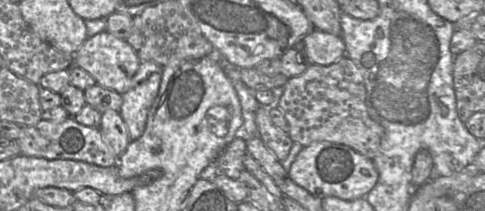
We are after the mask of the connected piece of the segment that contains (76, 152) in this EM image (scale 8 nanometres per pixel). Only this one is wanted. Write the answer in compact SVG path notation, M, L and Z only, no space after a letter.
M68 116L61 122L41 119L34 126L21 128L21 135L16 140L20 148L20 155L48 160L76 160L101 167L110 167L117 163L118 157L104 141L99 129L82 125L74 117Z

